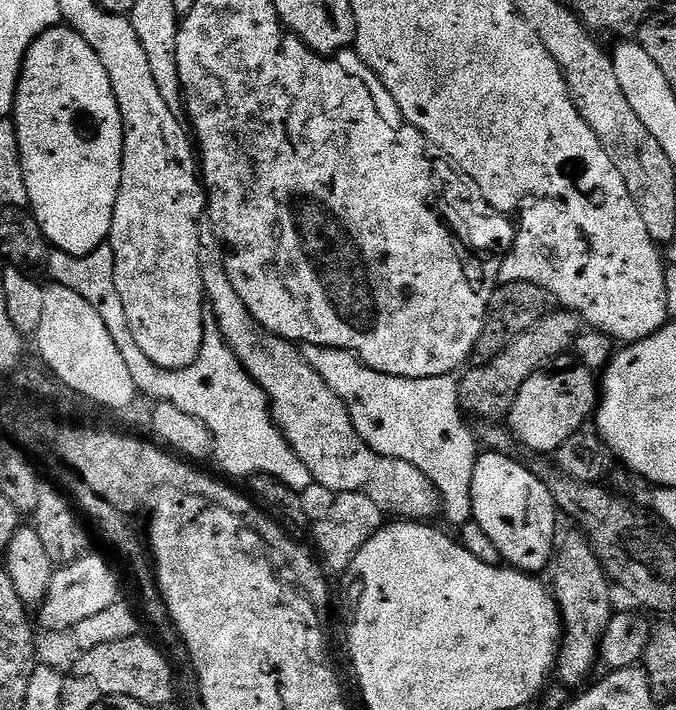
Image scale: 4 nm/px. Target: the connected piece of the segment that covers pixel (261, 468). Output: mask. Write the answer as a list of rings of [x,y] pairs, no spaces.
[[[103,243],[85,256],[49,251],[46,272],[52,275],[51,283],[66,286],[74,290],[74,294],[82,294],[82,298],[98,310],[141,397],[149,396],[152,402],[178,406],[178,410],[186,410],[186,414],[198,418],[208,427],[214,445],[214,460],[220,463],[222,471],[245,478],[272,475],[298,493],[305,492],[314,483],[310,470],[273,420],[268,395],[248,377],[248,371],[225,342],[214,306],[207,303],[204,306],[204,337],[198,358],[189,368],[175,372],[159,368],[146,358],[146,354],[142,354],[142,350],[138,350],[138,342],[134,342],[134,334],[130,334],[130,326],[126,322],[126,310],[122,310],[122,298],[118,298],[118,286],[114,286],[114,250],[109,244]]]

